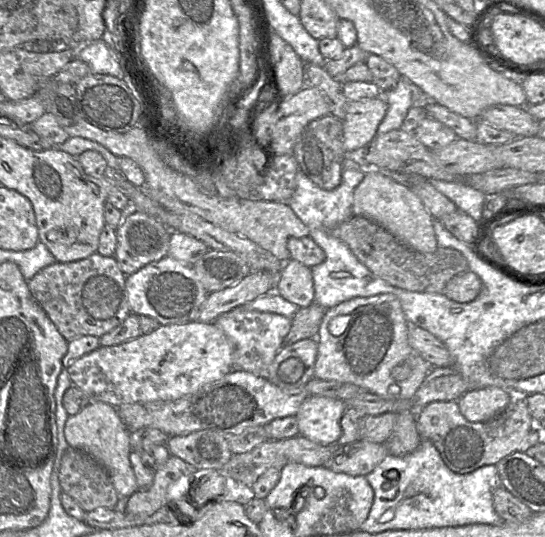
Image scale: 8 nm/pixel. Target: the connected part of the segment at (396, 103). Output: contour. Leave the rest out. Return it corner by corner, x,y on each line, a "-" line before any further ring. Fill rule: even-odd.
404,77
400,78
393,89
381,92
381,96
387,102
388,108
385,117
378,126
377,134
400,129
408,110
413,105
426,106
429,102
436,102
428,98

